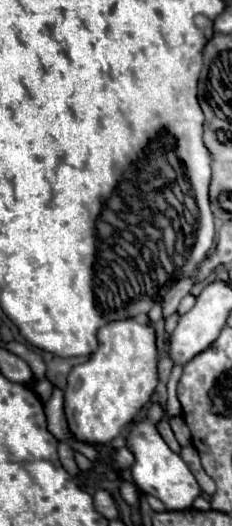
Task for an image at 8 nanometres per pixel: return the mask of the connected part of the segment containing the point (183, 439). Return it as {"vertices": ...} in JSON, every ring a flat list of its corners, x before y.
{"vertices":[[173,417,173,419,169,419,169,423,171,423,171,429,173,429,179,445,187,447,189,445,189,429,187,429,185,421,181,417]]}

